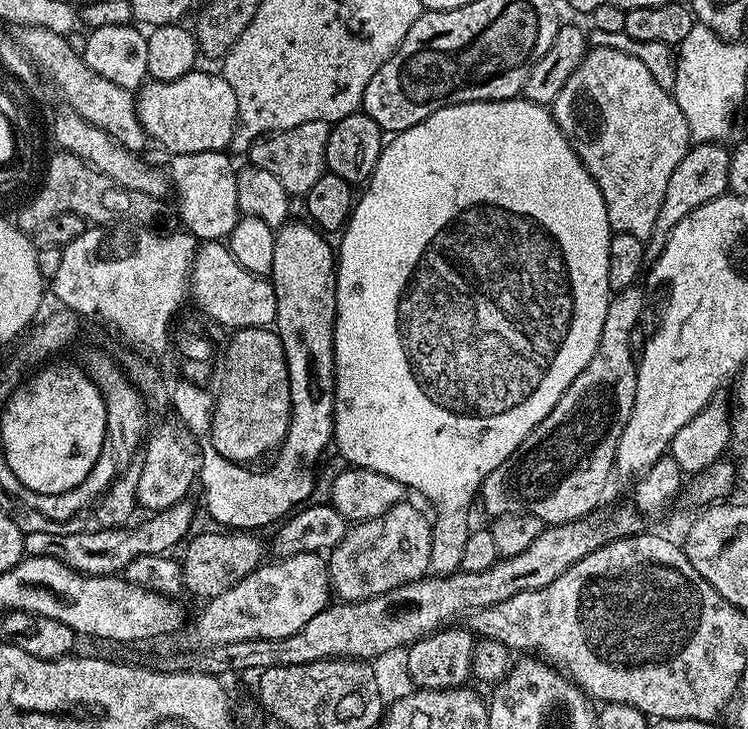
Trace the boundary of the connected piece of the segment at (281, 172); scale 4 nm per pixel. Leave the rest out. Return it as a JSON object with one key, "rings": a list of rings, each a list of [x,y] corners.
{"rings":[[[302,122],[302,126],[290,126],[290,130],[270,132],[252,143],[246,153],[247,159],[252,159],[249,161],[253,168],[270,170],[270,174],[282,182],[289,197],[303,197],[326,171],[324,159],[329,127],[326,122]]]}

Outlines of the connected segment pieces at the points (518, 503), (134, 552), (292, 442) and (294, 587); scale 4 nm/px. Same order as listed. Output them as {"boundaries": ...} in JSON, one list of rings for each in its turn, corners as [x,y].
{"boundaries":[[[[639,287],[624,288],[615,293],[608,301],[606,310],[606,326],[602,326],[602,338],[598,342],[598,350],[594,350],[594,358],[570,382],[566,394],[558,398],[556,405],[530,430],[528,437],[486,477],[480,486],[479,499],[484,499],[484,508],[492,512],[493,517],[513,516],[519,512],[526,516],[537,516],[546,526],[565,524],[577,520],[601,507],[600,499],[604,496],[604,487],[608,484],[608,475],[613,475],[616,462],[618,438],[622,438],[622,430],[630,418],[630,410],[634,410],[634,390],[636,389],[637,357],[632,356],[632,331],[644,312],[644,296]]],[[[181,502],[153,513],[134,528],[126,526],[74,534],[28,533],[24,535],[24,550],[29,556],[52,557],[88,576],[117,575],[138,556],[165,555],[173,551],[174,546],[181,545],[191,533],[192,510],[187,504]]],[[[319,231],[312,236],[312,264],[296,264],[292,272],[272,272],[270,275],[276,295],[274,330],[282,338],[282,346],[286,350],[292,399],[292,421],[284,443],[275,453],[276,464],[270,465],[265,472],[251,472],[251,467],[222,458],[210,442],[204,444],[204,452],[202,448],[198,484],[204,487],[204,504],[209,514],[220,523],[217,525],[232,530],[260,530],[256,528],[283,521],[311,497],[318,473],[316,467],[326,452],[324,447],[333,443],[338,260],[333,245],[331,248],[324,240],[327,239]]],[[[303,552],[302,554],[276,558],[271,562],[273,564],[268,564],[269,562],[261,563],[260,567],[254,569],[250,574],[246,574],[246,578],[242,578],[234,586],[230,586],[230,590],[222,590],[222,594],[211,597],[211,599],[205,603],[208,605],[197,614],[196,621],[192,624],[192,640],[196,643],[196,646],[200,648],[220,648],[223,644],[229,644],[230,642],[246,642],[247,640],[285,640],[290,634],[302,630],[302,626],[306,626],[306,622],[310,622],[310,618],[314,618],[314,614],[318,614],[323,608],[328,607],[330,603],[328,562],[321,553]]]]}

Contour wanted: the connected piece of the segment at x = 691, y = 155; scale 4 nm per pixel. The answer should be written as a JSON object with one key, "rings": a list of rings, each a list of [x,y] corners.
{"rings":[[[693,143],[688,153],[678,162],[674,174],[670,174],[670,182],[666,182],[666,198],[662,200],[662,206],[658,212],[656,225],[652,235],[646,244],[646,252],[649,257],[659,256],[668,241],[670,230],[690,214],[698,206],[706,206],[714,198],[725,195],[729,191],[728,179],[732,169],[732,153],[728,148],[724,149],[723,143],[719,144],[698,144]]]}

